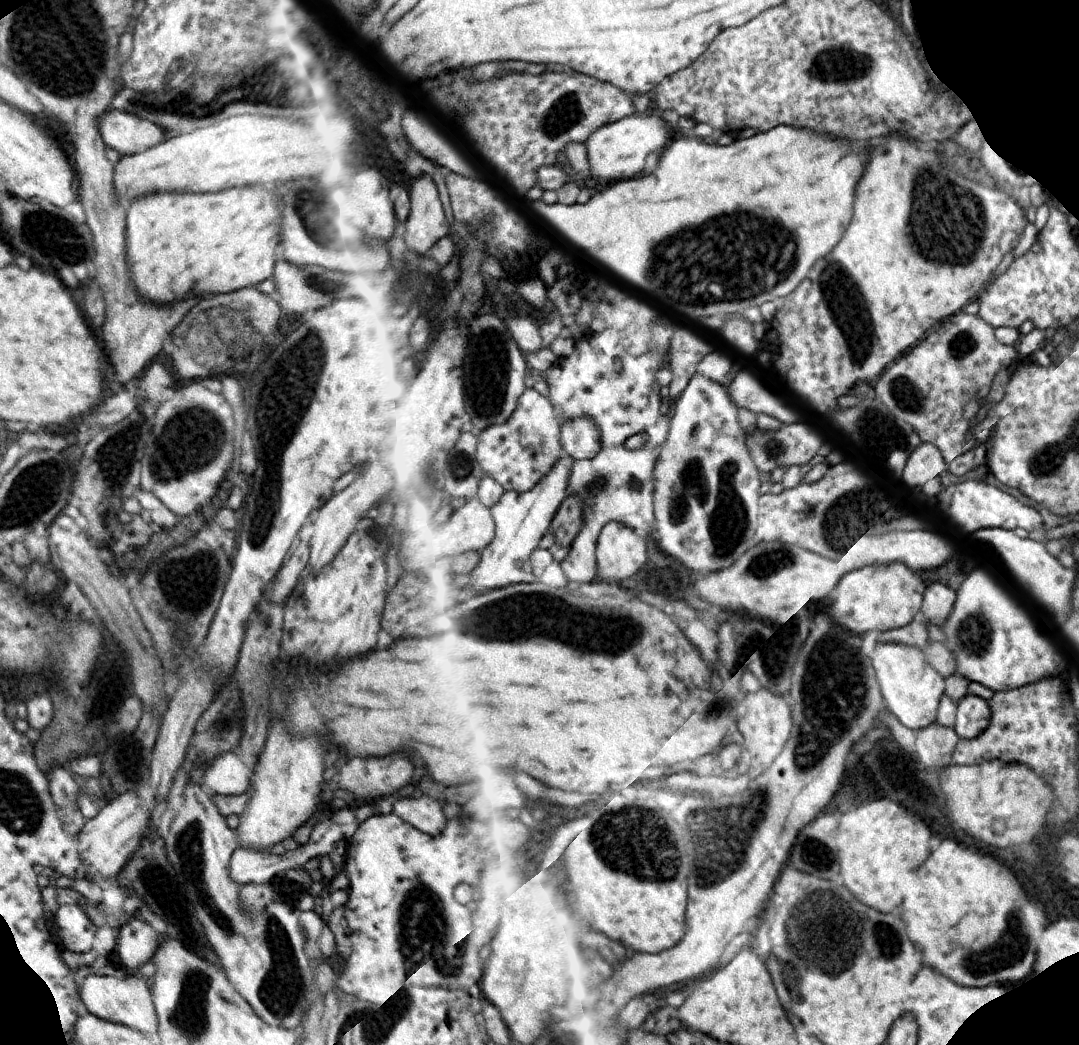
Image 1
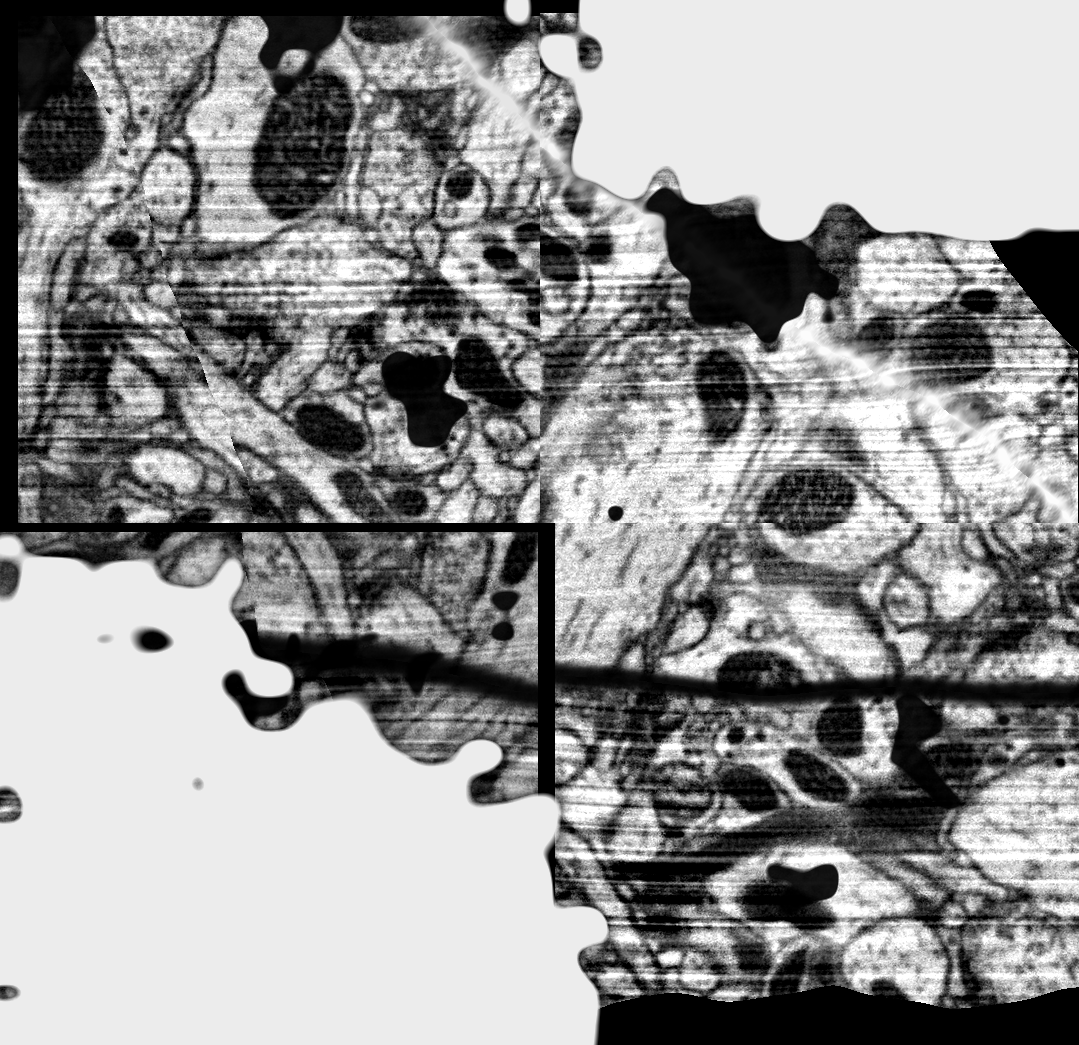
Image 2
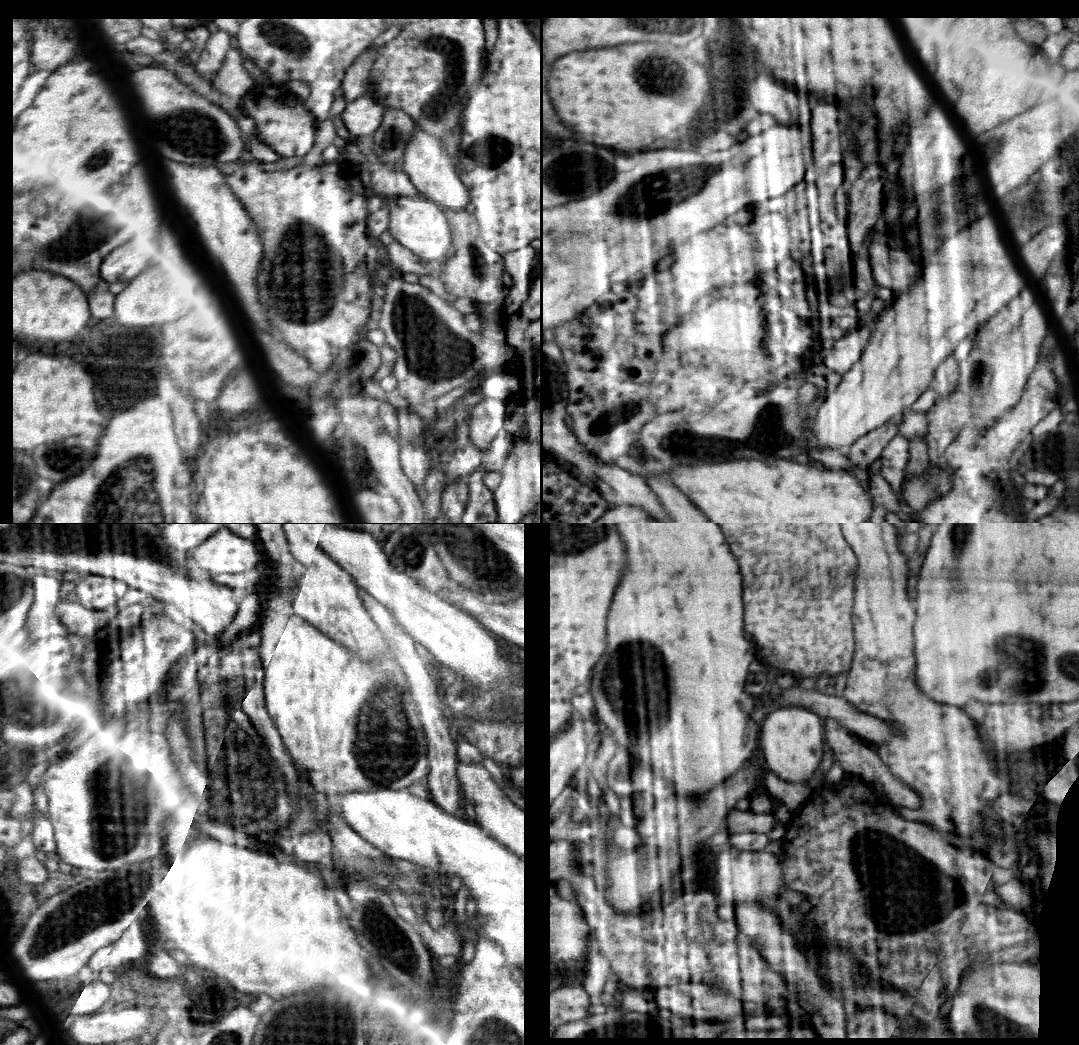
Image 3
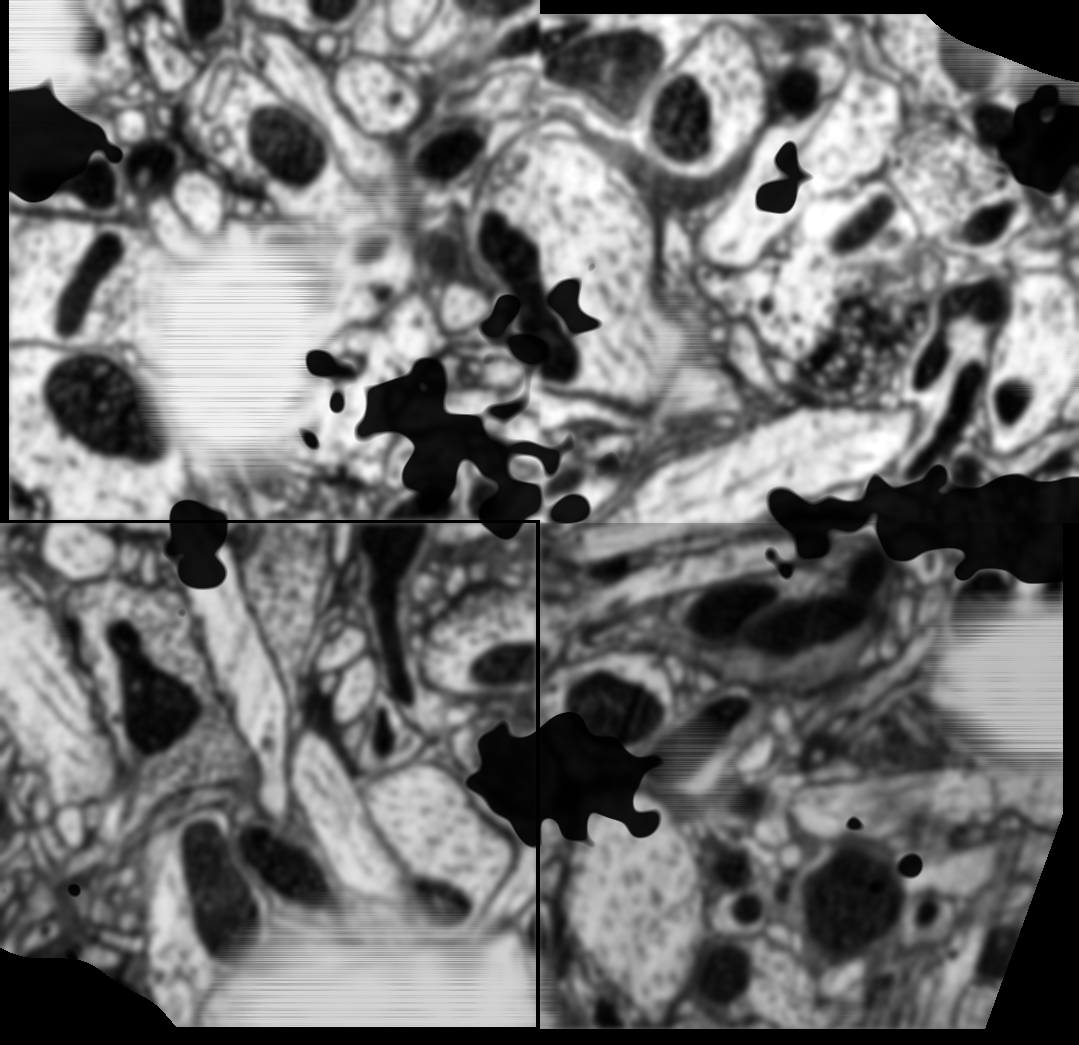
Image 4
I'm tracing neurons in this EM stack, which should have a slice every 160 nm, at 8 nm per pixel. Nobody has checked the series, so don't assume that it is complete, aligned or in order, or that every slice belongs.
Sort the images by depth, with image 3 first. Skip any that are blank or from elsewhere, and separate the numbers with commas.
3, 4, 1, 2

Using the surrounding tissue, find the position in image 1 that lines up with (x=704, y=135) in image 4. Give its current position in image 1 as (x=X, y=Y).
(x=615, y=857)

